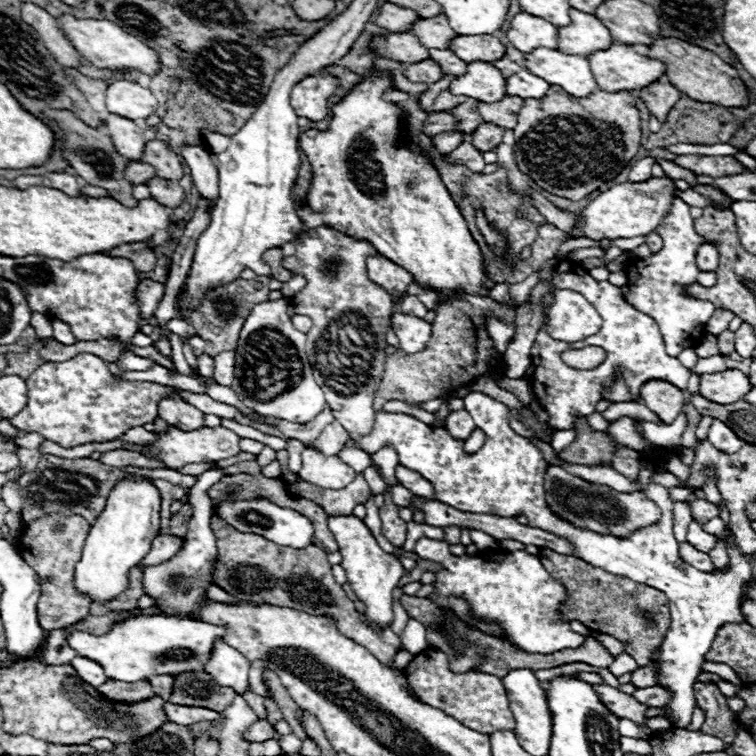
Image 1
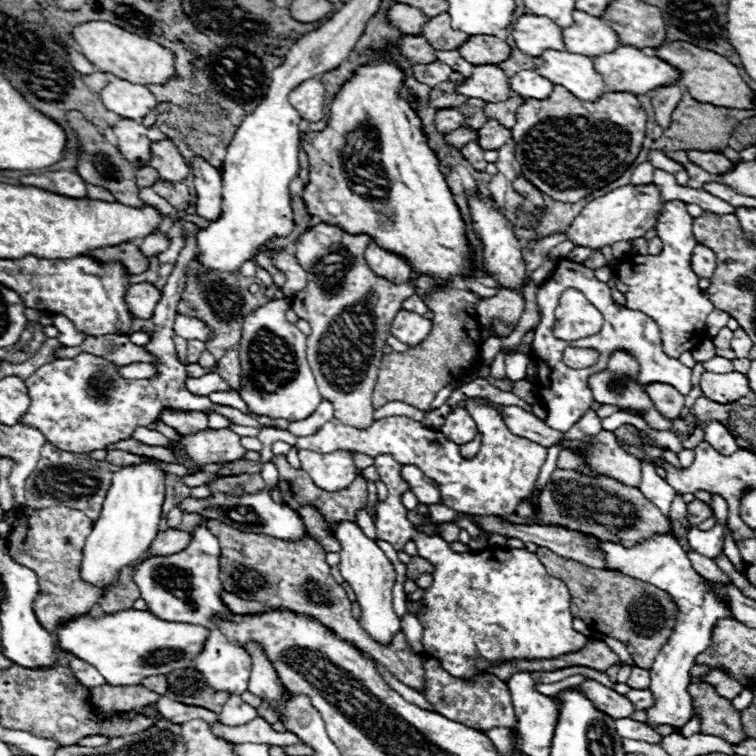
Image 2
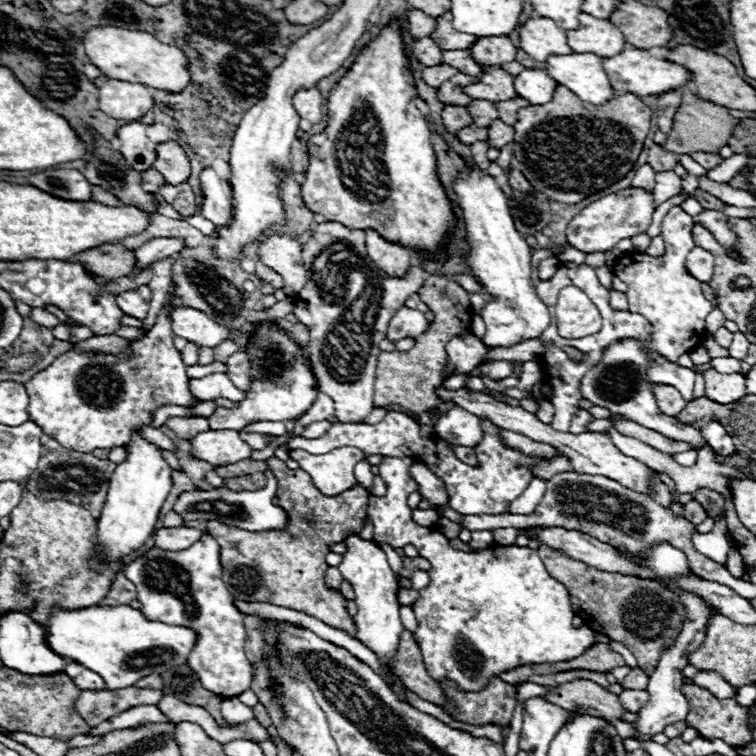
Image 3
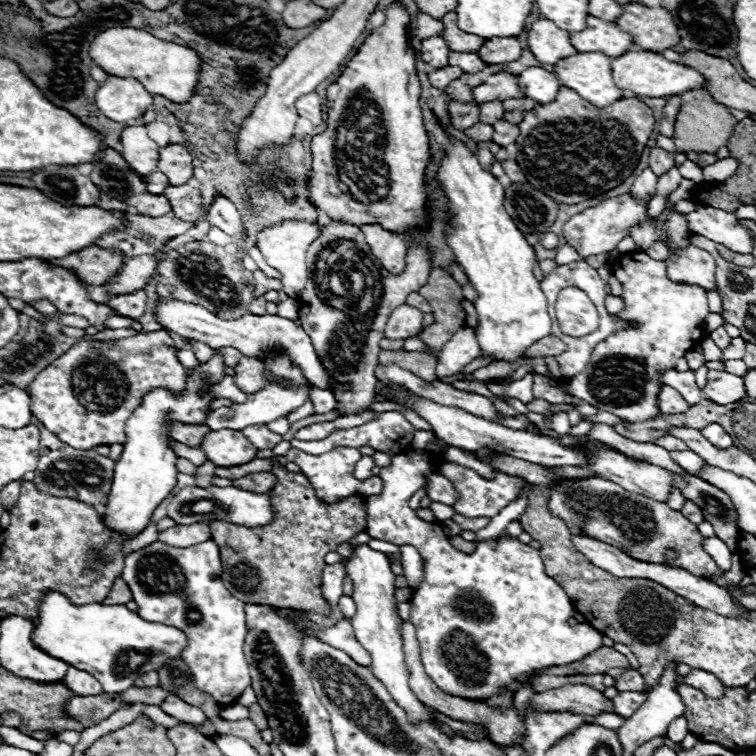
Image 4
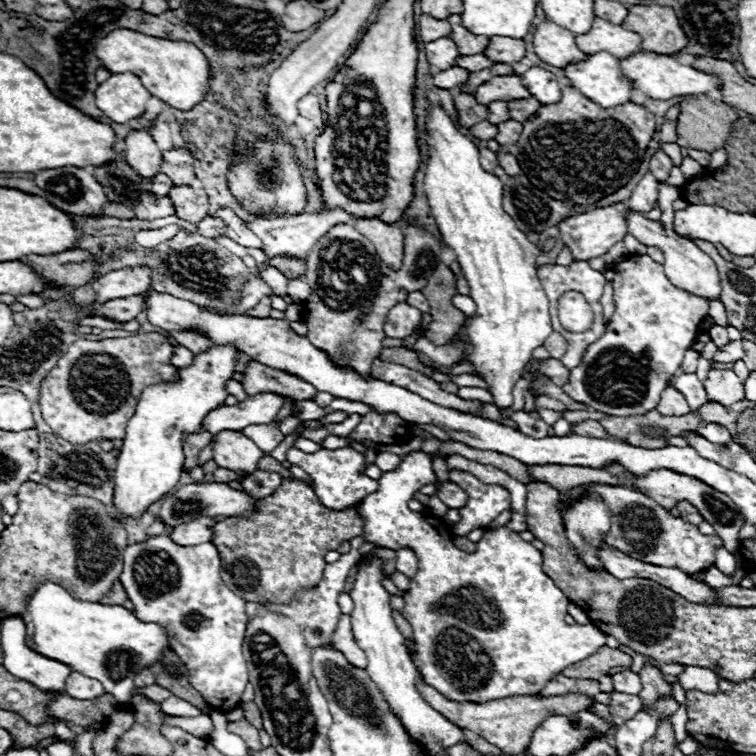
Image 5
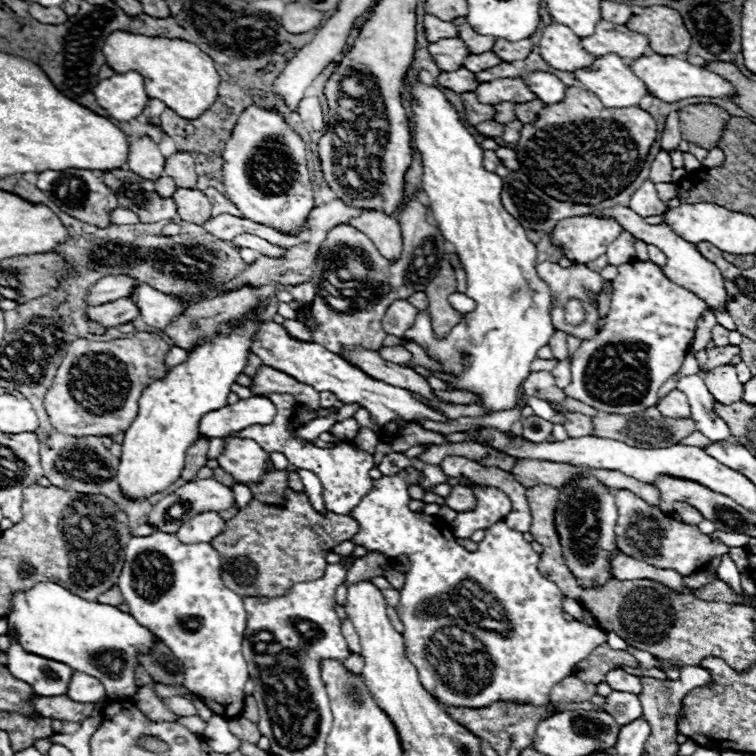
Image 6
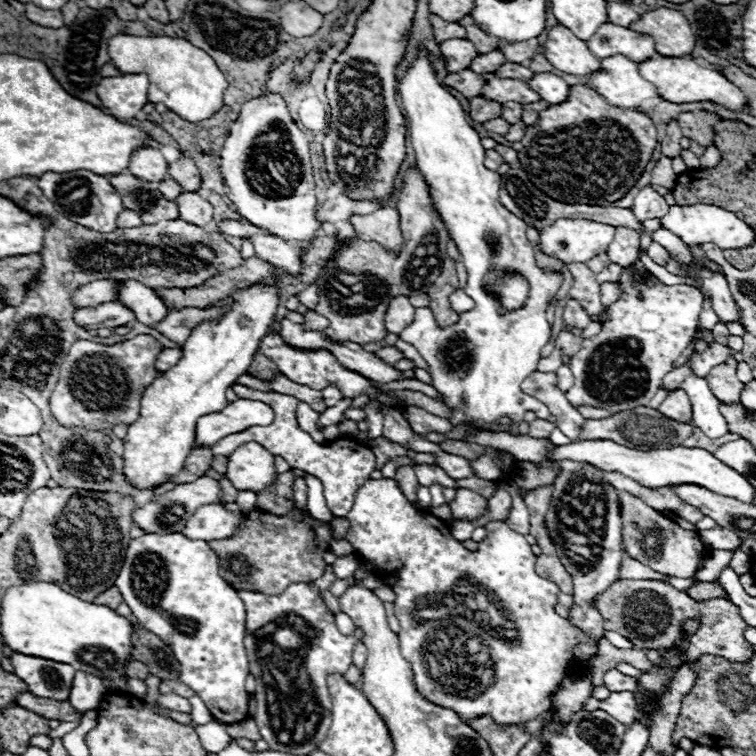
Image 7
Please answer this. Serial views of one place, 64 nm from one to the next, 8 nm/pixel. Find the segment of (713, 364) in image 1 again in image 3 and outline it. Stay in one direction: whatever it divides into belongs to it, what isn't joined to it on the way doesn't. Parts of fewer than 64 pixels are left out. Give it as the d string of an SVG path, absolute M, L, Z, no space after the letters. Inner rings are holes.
M712 358L710 364L718 372L740 372L740 360L736 358Z

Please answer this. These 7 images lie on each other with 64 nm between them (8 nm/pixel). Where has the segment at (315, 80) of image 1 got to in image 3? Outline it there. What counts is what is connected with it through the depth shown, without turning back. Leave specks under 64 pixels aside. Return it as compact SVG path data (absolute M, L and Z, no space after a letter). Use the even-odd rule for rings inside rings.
M318 86L314 88L308 88L308 90L298 90L292 98L292 104L296 108L296 112L310 120L312 124L318 124L322 120L322 104L324 104L324 98L318 90Z

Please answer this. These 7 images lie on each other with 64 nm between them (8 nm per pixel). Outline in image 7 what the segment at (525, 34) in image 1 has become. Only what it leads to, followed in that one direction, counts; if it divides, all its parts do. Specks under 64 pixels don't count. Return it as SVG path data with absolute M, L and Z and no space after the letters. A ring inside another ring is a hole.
M560 24L548 30L542 54L554 68L566 74L586 76L590 72L600 70L600 60L588 50L586 42Z

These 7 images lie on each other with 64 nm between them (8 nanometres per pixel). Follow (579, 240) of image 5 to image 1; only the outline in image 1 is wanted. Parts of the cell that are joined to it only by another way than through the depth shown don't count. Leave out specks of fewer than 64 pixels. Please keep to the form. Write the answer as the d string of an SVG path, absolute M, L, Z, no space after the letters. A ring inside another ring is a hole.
M650 178L646 182L624 182L606 192L602 192L596 200L592 200L582 212L582 226L574 228L574 236L586 236L592 240L600 238L634 238L644 236L658 228L662 218L668 214L670 204L674 200L676 184L672 178Z

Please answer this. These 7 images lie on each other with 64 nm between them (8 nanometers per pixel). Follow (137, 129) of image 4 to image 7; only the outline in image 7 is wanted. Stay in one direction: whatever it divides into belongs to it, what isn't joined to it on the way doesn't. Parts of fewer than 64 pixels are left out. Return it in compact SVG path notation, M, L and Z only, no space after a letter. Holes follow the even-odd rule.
M144 144L132 152L128 170L144 182L162 182L168 176L168 162L156 146Z

